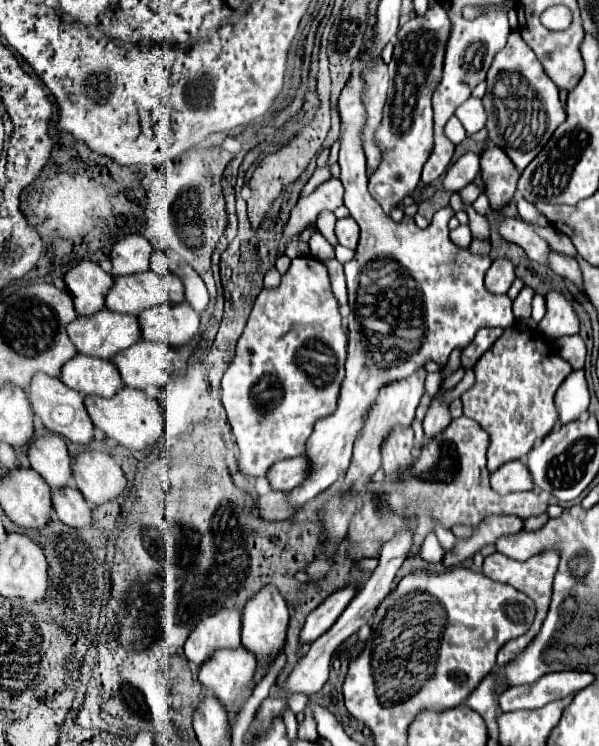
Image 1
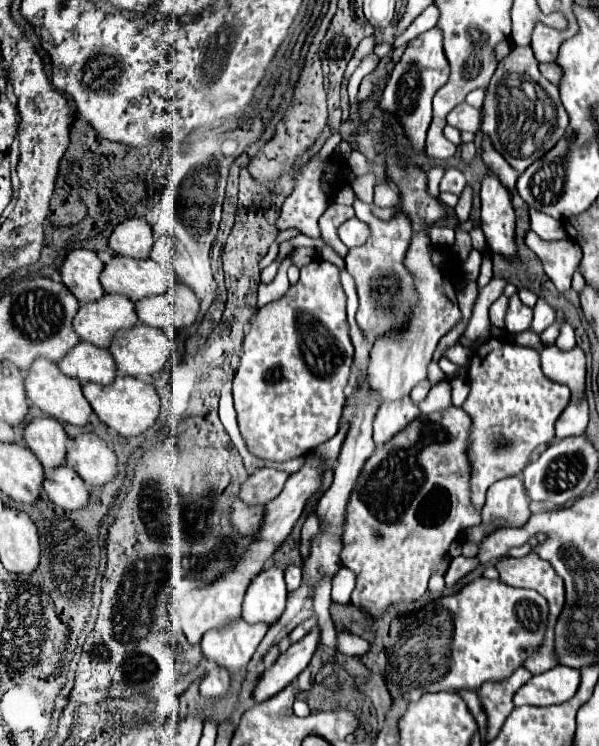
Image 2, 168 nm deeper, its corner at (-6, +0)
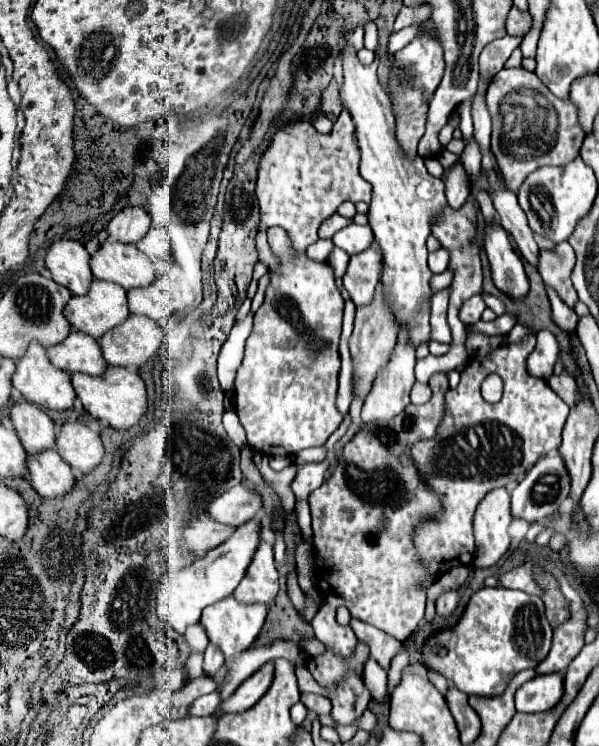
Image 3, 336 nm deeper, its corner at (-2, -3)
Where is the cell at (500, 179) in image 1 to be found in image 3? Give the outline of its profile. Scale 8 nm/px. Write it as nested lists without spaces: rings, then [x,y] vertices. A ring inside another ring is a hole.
[[[495,222],[485,226],[483,248],[491,264],[495,286],[513,298],[525,296],[525,292],[529,292],[529,280],[525,276],[523,262],[513,250],[509,234],[501,224]]]

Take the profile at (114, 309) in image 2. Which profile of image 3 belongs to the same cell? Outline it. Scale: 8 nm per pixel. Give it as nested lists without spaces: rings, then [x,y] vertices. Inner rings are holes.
[[[93,280],[91,290],[85,296],[73,296],[65,306],[65,318],[69,324],[77,332],[85,332],[95,340],[119,326],[127,316],[127,292],[105,280]]]

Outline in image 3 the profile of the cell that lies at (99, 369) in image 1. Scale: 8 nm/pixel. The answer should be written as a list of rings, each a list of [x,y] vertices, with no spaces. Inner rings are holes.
[[[71,330],[65,342],[49,348],[47,356],[55,368],[61,368],[69,374],[83,372],[89,376],[101,376],[107,370],[99,344],[91,336],[75,330]]]

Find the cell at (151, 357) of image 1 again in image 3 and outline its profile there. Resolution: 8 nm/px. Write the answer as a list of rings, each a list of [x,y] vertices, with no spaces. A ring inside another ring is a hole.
[[[131,314],[123,324],[101,336],[99,346],[109,366],[139,370],[163,346],[163,328],[147,316]]]

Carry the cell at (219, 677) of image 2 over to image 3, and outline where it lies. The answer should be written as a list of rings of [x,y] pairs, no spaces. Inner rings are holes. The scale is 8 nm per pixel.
[[[209,644],[209,648],[205,650],[205,662],[203,662],[203,674],[215,678],[217,672],[223,668],[223,656],[221,652],[217,652],[217,648],[213,648],[213,644]]]

